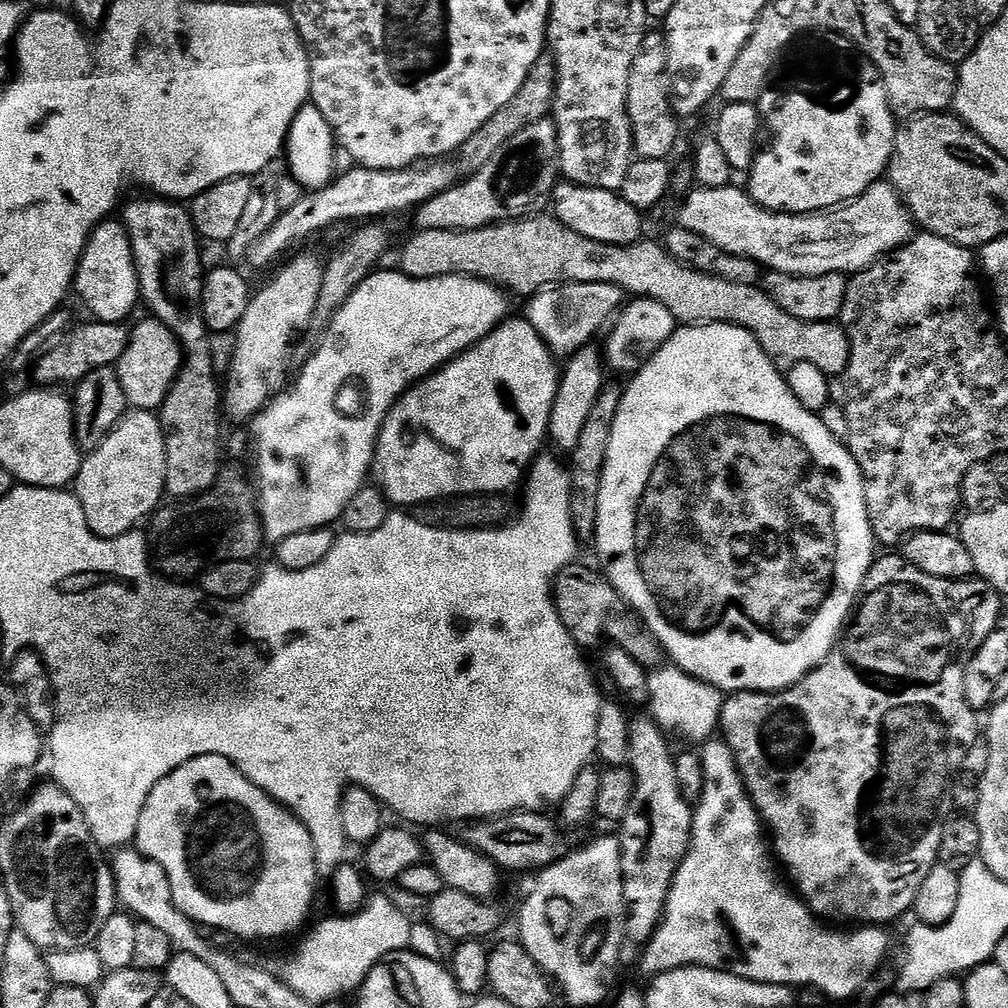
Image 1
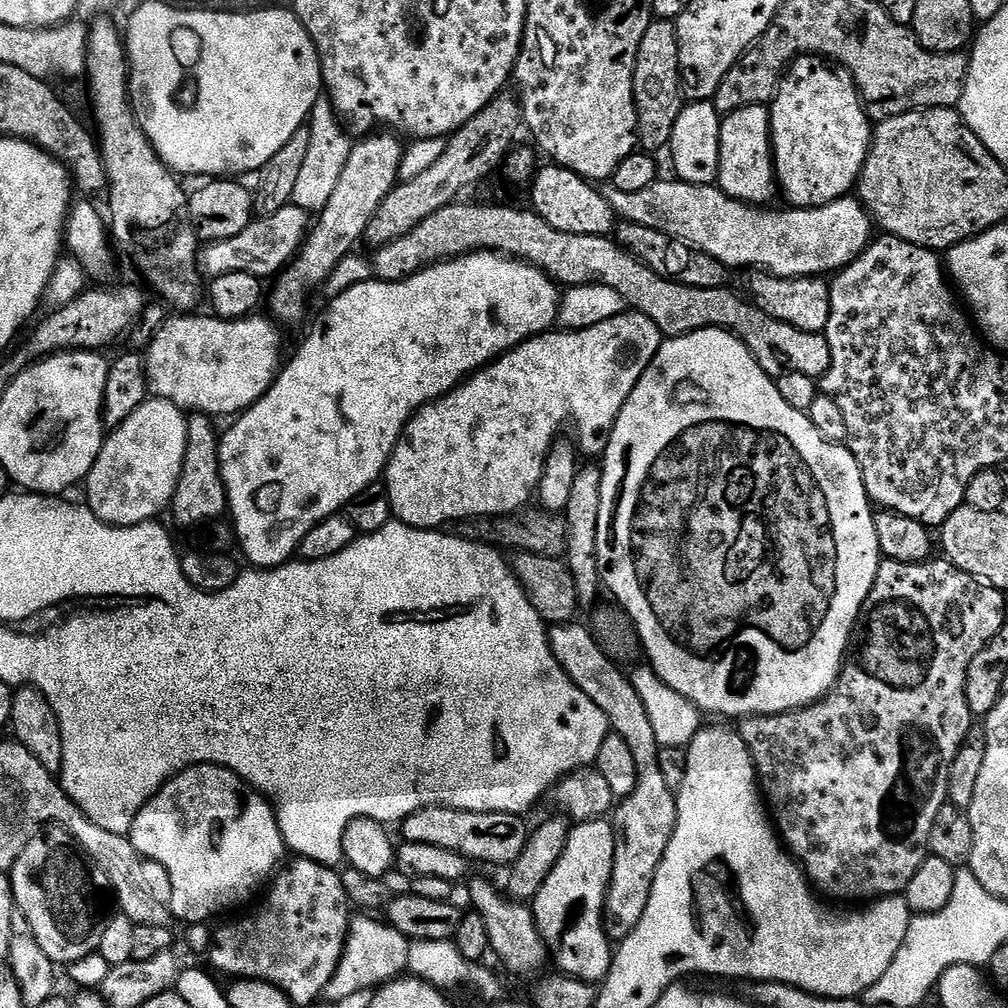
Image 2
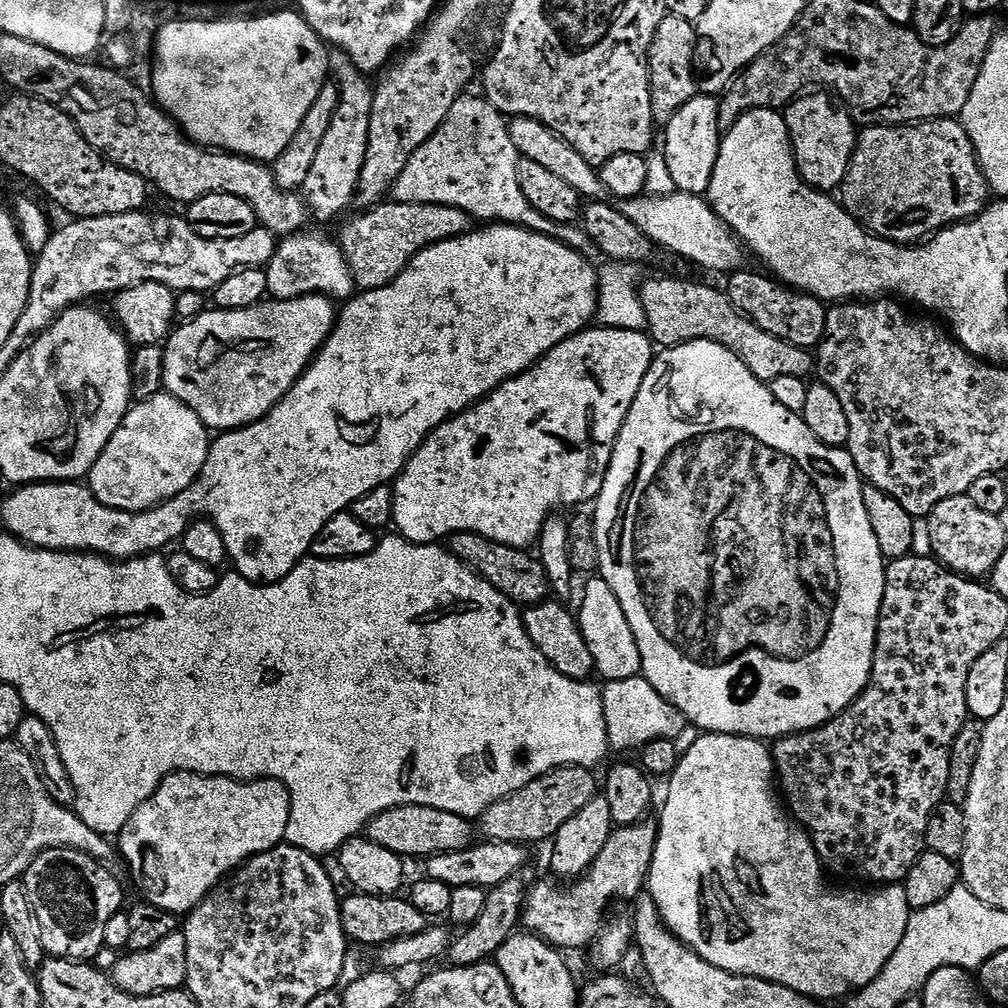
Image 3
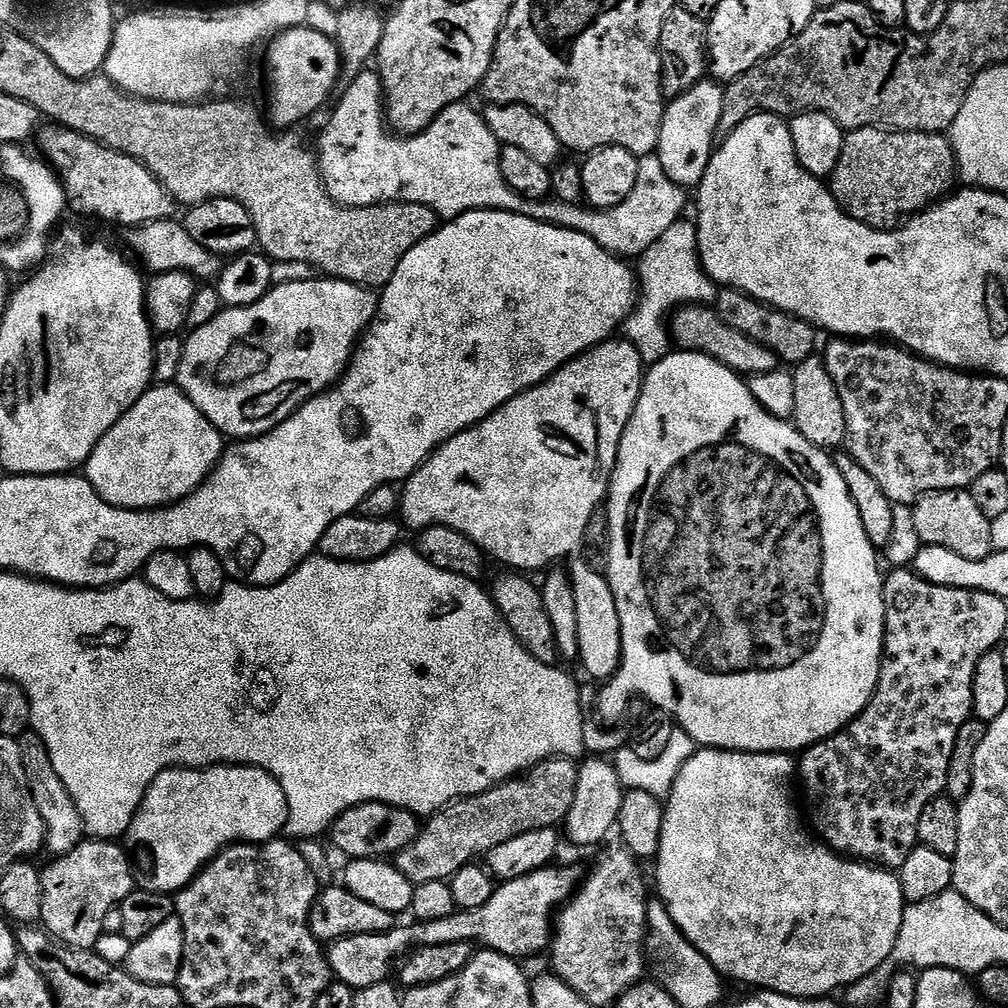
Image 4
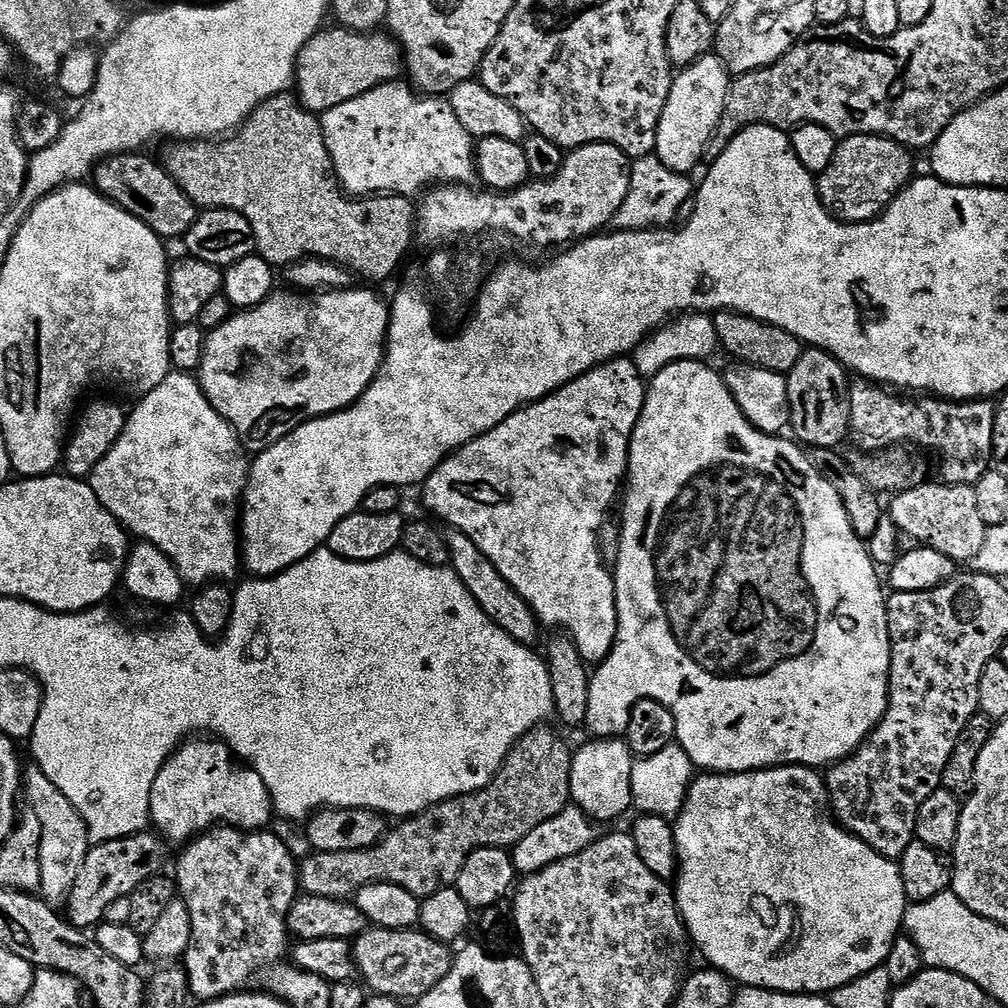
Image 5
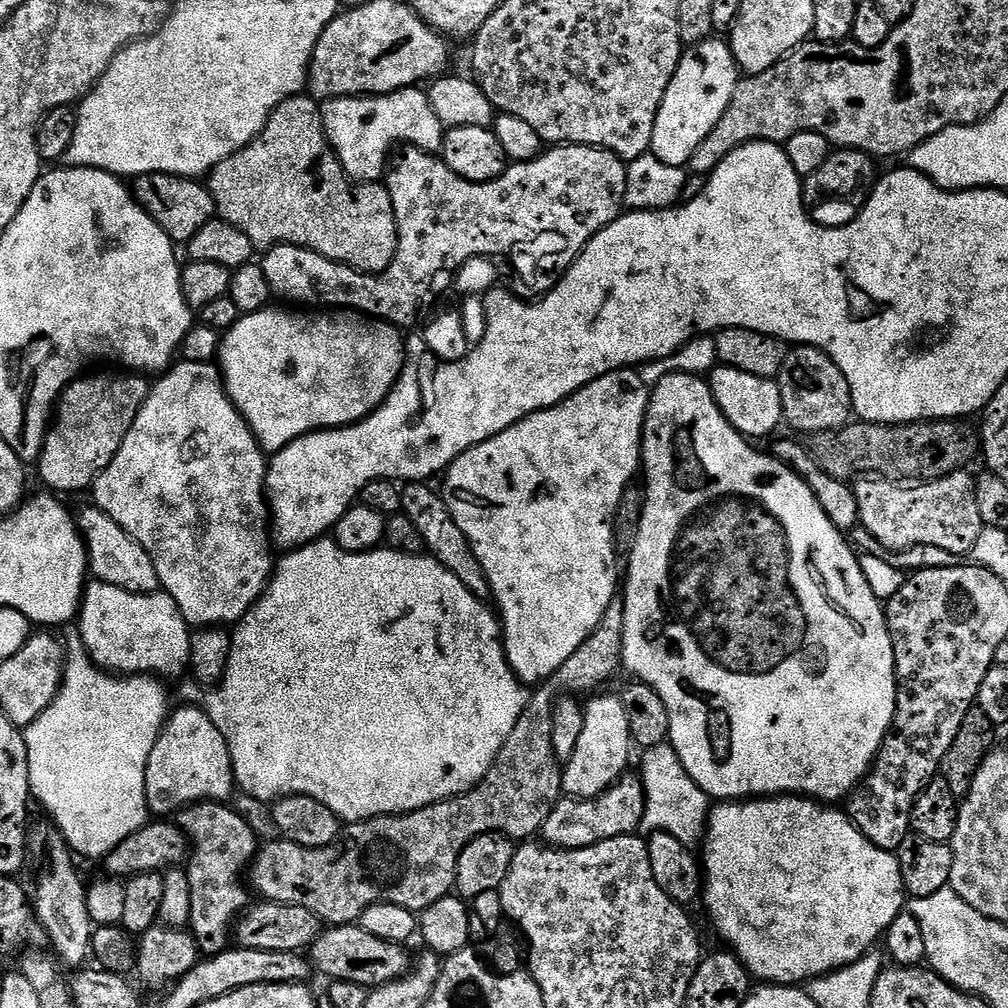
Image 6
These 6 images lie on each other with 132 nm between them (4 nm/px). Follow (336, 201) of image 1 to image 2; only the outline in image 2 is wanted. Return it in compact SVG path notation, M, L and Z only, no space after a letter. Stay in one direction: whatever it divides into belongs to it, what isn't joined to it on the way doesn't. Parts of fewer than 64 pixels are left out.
M295 206L278 210L278 214L260 216L253 219L252 224L246 226L246 230L242 230L242 234L234 234L234 238L205 243L198 252L199 271L204 271L208 278L215 278L222 274L250 274L261 278L273 275L272 277L275 277L292 264L309 231L309 213Z

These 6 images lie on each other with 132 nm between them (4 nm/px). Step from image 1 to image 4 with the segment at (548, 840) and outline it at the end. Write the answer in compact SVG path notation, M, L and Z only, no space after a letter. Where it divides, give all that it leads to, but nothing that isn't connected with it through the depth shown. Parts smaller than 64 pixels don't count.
M382 802L359 804L343 812L330 829L331 847L348 860L382 860L395 858L420 835L422 824L413 812Z

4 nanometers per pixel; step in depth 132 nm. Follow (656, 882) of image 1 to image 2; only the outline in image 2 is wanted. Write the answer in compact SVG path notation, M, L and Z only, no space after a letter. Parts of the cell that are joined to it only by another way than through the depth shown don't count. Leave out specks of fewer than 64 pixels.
M569 622L566 624L553 624L548 628L548 641L550 650L562 666L562 670L606 714L608 727L626 746L630 746L630 751L634 753L634 763L638 766L638 782L634 786L634 794L623 797L614 808L614 827L616 829L616 849L614 850L614 870L612 871L612 881L606 894L604 903L604 931L608 933L608 939L612 942L619 942L627 938L638 926L638 918L642 918L642 910L646 910L646 902L650 902L650 890L654 886L654 878L662 858L666 854L666 846L670 846L670 838L676 829L676 793L666 786L666 781L662 778L662 770L658 767L658 754L661 746L657 735L654 734L653 723L646 712L646 707L638 696L638 691L629 680L629 673L623 672L621 665L607 656L589 625Z

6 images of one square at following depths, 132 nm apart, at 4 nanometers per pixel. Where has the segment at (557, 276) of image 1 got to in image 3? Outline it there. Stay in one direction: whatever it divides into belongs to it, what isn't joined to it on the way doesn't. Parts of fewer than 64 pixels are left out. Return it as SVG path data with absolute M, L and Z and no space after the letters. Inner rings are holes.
M381 202L375 208L361 211L360 216L353 218L349 224L344 224L340 228L340 237L338 243L346 262L352 271L355 280L355 287L360 290L369 288L384 288L402 270L408 267L408 264L422 250L434 246L438 242L446 242L450 238L458 238L473 231L473 217L467 216L462 210L454 206L442 206L441 204L397 204L395 202ZM645 279L640 286L640 301L642 310L646 310L647 333L661 349L673 348L686 342L695 340L709 340L726 346L737 356L763 384L771 385L774 378L798 378L804 380L811 377L814 372L814 356L807 348L799 348L790 342L784 342L782 338L774 338L774 334L766 334L762 326L750 322L728 300L723 291L711 288L708 284L695 284L692 280L648 280Z

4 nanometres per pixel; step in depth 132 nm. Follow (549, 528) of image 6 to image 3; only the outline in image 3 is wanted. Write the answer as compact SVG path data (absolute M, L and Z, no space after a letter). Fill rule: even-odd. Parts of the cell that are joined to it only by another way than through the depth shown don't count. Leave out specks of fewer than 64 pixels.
M589 326L584 331L574 334L570 338L563 340L558 346L554 346L554 350L550 350L543 358L535 364L532 368L527 368L521 376L516 376L512 380L507 380L505 384L499 384L496 389L485 396L484 399L479 400L477 404L473 404L471 408L465 410L465 412L459 412L457 416L452 416L446 422L442 422L434 431L432 431L425 440L420 443L420 449L408 460L408 464L403 470L401 470L399 476L396 477L394 483L391 485L392 497L394 498L394 510L392 511L392 524L395 531L399 535L403 536L405 540L414 542L415 544L435 544L443 541L445 538L451 537L453 532L473 532L474 534L482 534L486 538L490 538L494 542L502 542L506 546L511 548L522 548L525 550L531 549L533 545L539 541L540 531L542 526L548 521L549 516L553 515L557 510L564 510L560 508L572 508L575 504L584 504L587 502L595 501L602 490L602 482L606 478L608 473L608 467L612 461L612 455L614 454L614 446L616 445L616 439L618 434L622 430L624 425L624 419L626 414L630 410L630 406L634 402L634 398L638 398L638 390L642 386L642 378L646 378L646 374L650 370L652 365L652 357L654 355L654 341L647 331L635 332L634 330L622 330L621 328L606 328L603 326ZM592 579L584 588L584 601L580 604L580 612L578 608L578 619L586 646L590 646L590 654L594 654L595 675L601 676L604 682L639 676L642 654L638 654L638 642L634 642L630 622L626 622L626 614L622 611L622 602L614 598L614 590L610 590L605 580Z

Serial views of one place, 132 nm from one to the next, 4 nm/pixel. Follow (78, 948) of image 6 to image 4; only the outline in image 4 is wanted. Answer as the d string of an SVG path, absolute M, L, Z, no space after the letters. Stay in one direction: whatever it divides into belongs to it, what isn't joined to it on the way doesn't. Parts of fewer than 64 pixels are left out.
M29 730L19 737L18 743L30 794L34 798L34 806L38 806L38 814L42 814L44 848L52 851L53 857L65 856L67 852L77 848L86 839L82 814L78 814L78 806L74 806L74 798L70 798L62 778L58 778L58 774L54 771L54 762L50 762L50 754L40 735Z

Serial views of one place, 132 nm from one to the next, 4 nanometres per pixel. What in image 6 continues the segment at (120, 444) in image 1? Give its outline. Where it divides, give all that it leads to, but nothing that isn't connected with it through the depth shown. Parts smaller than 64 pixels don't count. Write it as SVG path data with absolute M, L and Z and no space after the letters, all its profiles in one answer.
M215 363L178 364L169 367L157 379L161 380L151 385L148 397L144 399L144 405L138 410L118 454L114 454L110 466L106 466L106 470L97 478L90 492L91 495L96 495L95 507L102 509L110 518L114 518L114 522L118 522L118 526L122 526L122 530L126 530L126 534L130 534L130 538L134 538L134 542L138 542L138 546L142 546L142 550L150 554L150 562L154 562L158 570L161 589L167 592L170 598L174 598L174 602L178 602L178 610L182 610L189 626L193 629L235 626L263 596L274 571L274 559L272 560L274 544L270 539L270 513L264 486L268 477L268 460L264 449L245 422L244 416L234 407L228 392L224 389L219 367Z

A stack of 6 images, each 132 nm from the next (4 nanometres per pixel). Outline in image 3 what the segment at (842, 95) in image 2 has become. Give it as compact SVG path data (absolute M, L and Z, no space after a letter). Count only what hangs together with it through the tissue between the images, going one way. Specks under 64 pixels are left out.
M801 95L787 105L783 113L792 137L792 157L796 159L796 168L800 177L822 192L831 193L839 189L846 178L846 170L852 161L852 151L856 149L857 125L839 103L831 104L829 97Z

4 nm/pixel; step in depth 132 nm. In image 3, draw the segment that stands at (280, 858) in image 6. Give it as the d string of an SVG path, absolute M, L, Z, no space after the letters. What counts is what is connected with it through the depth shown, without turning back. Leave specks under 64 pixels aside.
M576 764L555 768L522 790L510 793L505 800L494 802L494 806L487 808L478 820L479 831L480 828L484 831L483 839L525 846L533 846L539 840L551 841L559 828L566 826L566 822L570 822L570 818L574 818L586 802L598 795L596 774L593 769L580 768Z

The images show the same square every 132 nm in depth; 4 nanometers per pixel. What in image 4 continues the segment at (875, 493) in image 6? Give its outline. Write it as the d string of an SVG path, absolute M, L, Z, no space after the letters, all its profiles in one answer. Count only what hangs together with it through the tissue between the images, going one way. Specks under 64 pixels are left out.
M971 491L932 492L922 496L911 505L915 529L923 545L946 546L946 550L954 550L954 554L962 554L962 558L984 560L993 552L991 542L992 521L978 510Z

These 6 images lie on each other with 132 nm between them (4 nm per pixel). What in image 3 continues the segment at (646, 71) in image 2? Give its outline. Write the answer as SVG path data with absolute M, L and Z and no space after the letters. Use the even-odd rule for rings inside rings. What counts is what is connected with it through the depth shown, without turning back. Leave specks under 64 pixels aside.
M665 14L654 30L650 50L648 51L648 77L650 78L650 106L652 123L656 126L667 126L698 95L698 64L694 57L698 52L696 25L681 16ZM693 56L693 61L692 61Z

